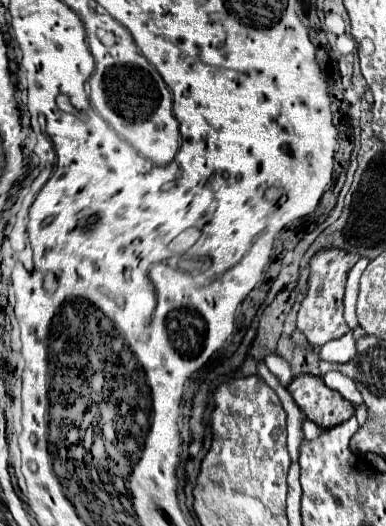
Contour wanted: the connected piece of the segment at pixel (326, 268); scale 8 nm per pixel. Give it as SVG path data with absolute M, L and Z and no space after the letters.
M321 250L311 258L311 276L309 276L309 290L305 300L301 302L297 314L297 330L303 332L309 344L323 346L329 340L337 340L349 332L349 326L343 318L343 294L349 270L357 262L357 254L349 254L343 250Z

